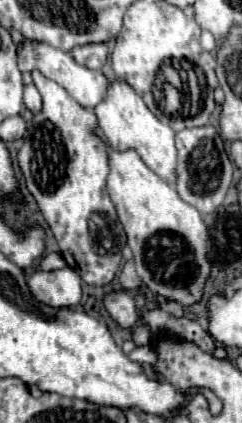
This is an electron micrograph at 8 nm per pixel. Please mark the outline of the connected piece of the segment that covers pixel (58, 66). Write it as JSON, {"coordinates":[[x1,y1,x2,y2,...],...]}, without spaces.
{"coordinates":[[23,40,21,48,17,48,17,66,21,72,33,72,39,70,45,78,55,80,57,84,61,84,81,106,85,108,93,108,95,104,99,104,105,96,105,88,107,88,107,78,103,76,103,72,97,70,89,70,85,66,79,66,73,56,69,52,63,52,59,48,51,48,49,44,37,42,37,40]]}

